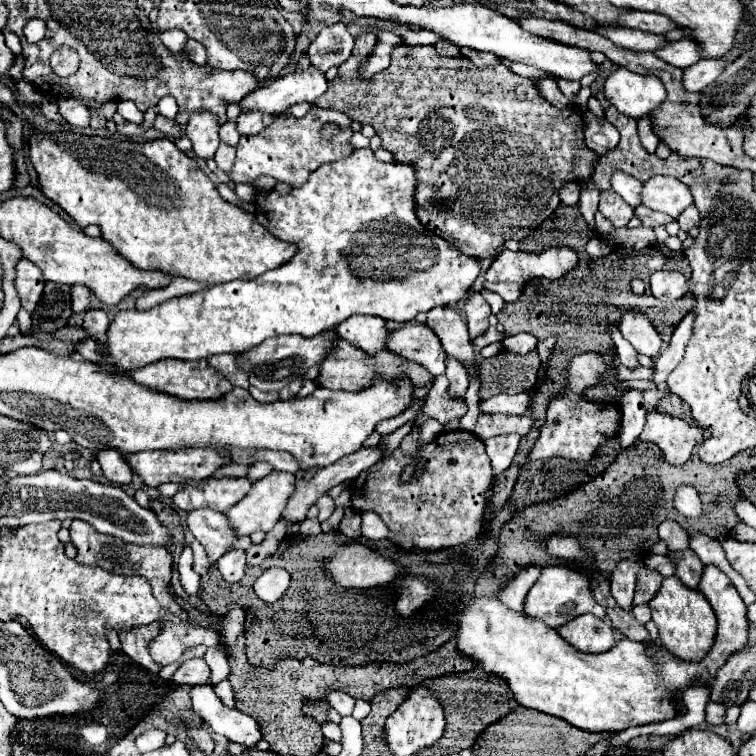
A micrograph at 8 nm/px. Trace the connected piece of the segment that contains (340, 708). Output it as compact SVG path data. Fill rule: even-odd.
M334 690L334 692L328 692L326 694L326 700L328 704L340 714L340 716L348 716L352 714L352 708L354 708L354 698L346 692L340 692L340 690Z

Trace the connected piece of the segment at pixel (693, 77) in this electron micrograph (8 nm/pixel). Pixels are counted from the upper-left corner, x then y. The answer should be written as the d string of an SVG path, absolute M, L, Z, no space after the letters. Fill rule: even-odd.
M700 60L684 70L684 88L688 88L688 92L700 92L702 88L710 86L722 74L722 70L724 68L716 70L716 60Z

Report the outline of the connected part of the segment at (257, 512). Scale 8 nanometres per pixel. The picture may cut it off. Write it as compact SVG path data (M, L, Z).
M272 470L268 476L264 476L256 484L252 484L252 490L236 506L232 506L224 514L228 514L230 524L236 528L236 532L240 536L252 534L254 530L270 532L274 528L274 524L278 522L278 518L282 516L282 512L284 512L284 508L286 508L286 504L288 504L294 490L296 490L296 476L294 474Z

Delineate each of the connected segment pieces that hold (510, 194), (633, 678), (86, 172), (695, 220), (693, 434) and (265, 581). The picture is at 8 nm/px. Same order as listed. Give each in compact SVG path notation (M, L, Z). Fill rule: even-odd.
M373 33L364 34L360 38L356 38L354 42L354 50L352 56L340 64L340 74L336 80L332 80L328 84L328 90L324 92L324 96L320 100L316 100L316 106L320 108L332 108L332 110L340 110L344 114L348 114L352 120L360 120L362 124L372 124L376 134L382 138L382 148L390 150L392 154L396 154L398 162L412 162L416 164L416 204L418 204L418 220L434 234L442 236L444 240L452 242L462 254L472 256L472 258L490 258L494 256L494 250L498 250L500 246L504 246L506 240L522 240L528 234L532 234L560 204L560 188L566 182L584 182L592 176L600 156L590 150L584 142L584 130L582 130L582 120L580 120L580 112L578 110L560 110L552 104L548 104L542 96L538 96L538 92L532 88L532 84L528 84L530 78L522 78L518 74L514 74L506 64L494 64L494 66L476 66L474 62L470 62L468 58L462 56L456 58L444 58L438 56L434 46L406 46L400 44L394 48L392 52L392 64L374 74L370 80L360 78L360 64L366 60L369 53L374 48L377 37ZM438 92L442 94L442 102L438 104L436 96Z
M706 566L698 590L708 598L708 602L714 608L714 614L718 618L718 632L716 632L714 646L698 664L690 664L690 662L676 658L662 644L656 644L656 642L642 644L636 640L616 642L616 646L612 650L608 650L604 654L596 654L596 656L574 652L574 648L568 642L564 642L564 638L560 638L554 628L540 624L540 620L532 620L528 616L520 616L518 612L512 612L496 598L470 598L460 608L460 612L450 614L448 620L458 626L460 652L464 652L472 660L476 660L482 670L508 680L514 698L522 706L540 710L544 714L558 716L558 718L570 722L572 726L578 726L588 732L620 732L630 726L654 724L654 722L664 722L664 720L676 718L678 716L676 700L682 698L686 688L694 682L712 686L716 672L728 662L728 658L734 652L748 646L750 620L746 616L746 604L742 602L740 594L732 586L730 578L716 566Z
M34 132L30 138L30 158L44 196L66 210L80 230L98 224L102 238L140 270L160 270L172 278L188 278L206 286L216 286L236 278L252 280L266 270L280 268L298 252L296 244L282 242L264 230L254 214L226 202L216 192L210 178L196 166L196 160L180 152L168 138L132 144L110 138L78 136L74 132Z
M694 204L688 206L688 208L678 216L678 224L680 224L680 230L684 230L684 232L690 232L694 226L700 224L700 214L698 214L698 210L694 208Z
M650 410L638 440L656 444L670 464L684 464L700 440L704 440L704 430L680 418Z
M268 568L256 582L254 592L264 602L276 602L290 584L290 574L282 568Z

